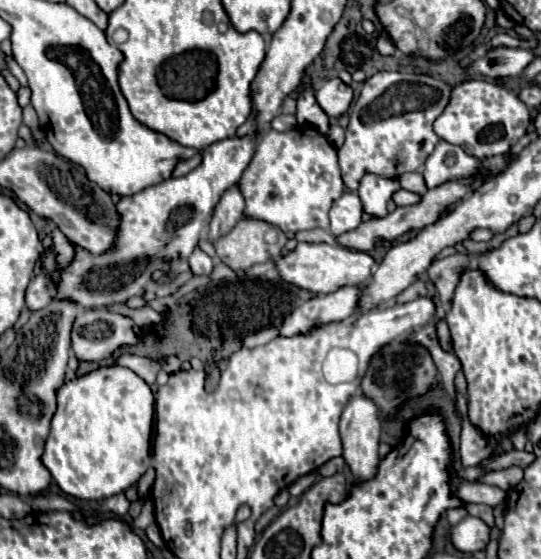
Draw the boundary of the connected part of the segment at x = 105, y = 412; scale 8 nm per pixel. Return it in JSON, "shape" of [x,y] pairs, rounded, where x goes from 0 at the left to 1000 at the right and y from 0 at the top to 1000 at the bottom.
{"shape":[[[189,655],[107,698],[107,733],[78,816],[107,869],[152,894],[192,894],[248,869],[274,837],[285,755],[277,691],[229,655]]]}

